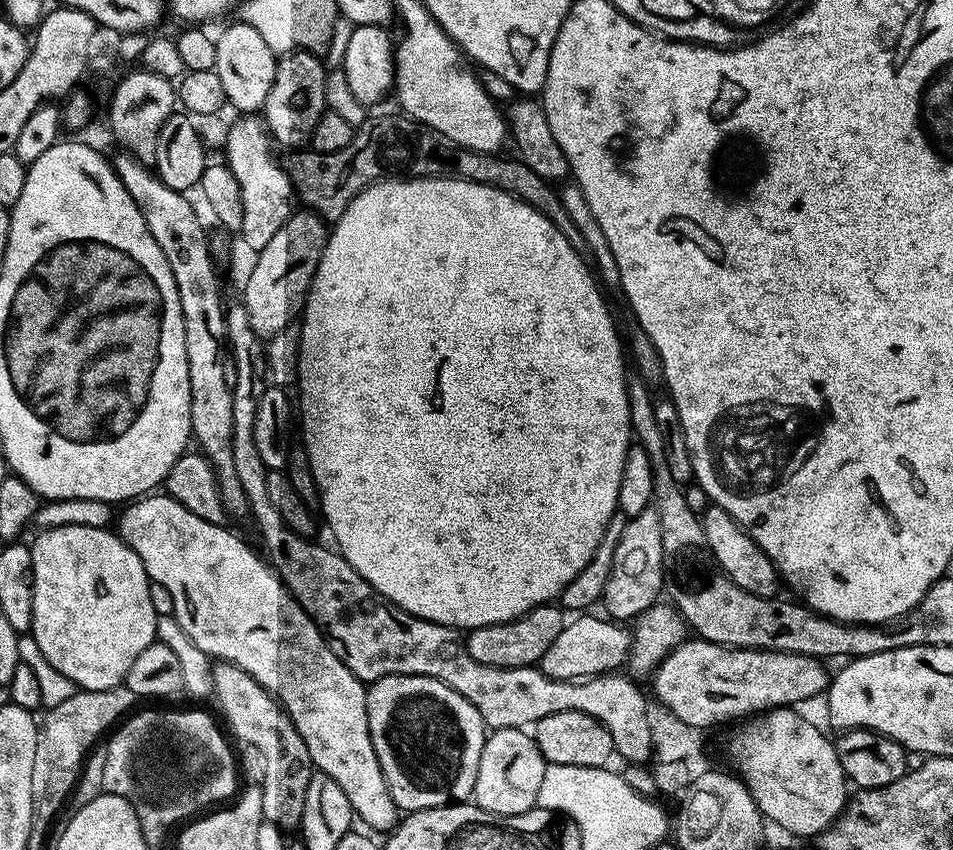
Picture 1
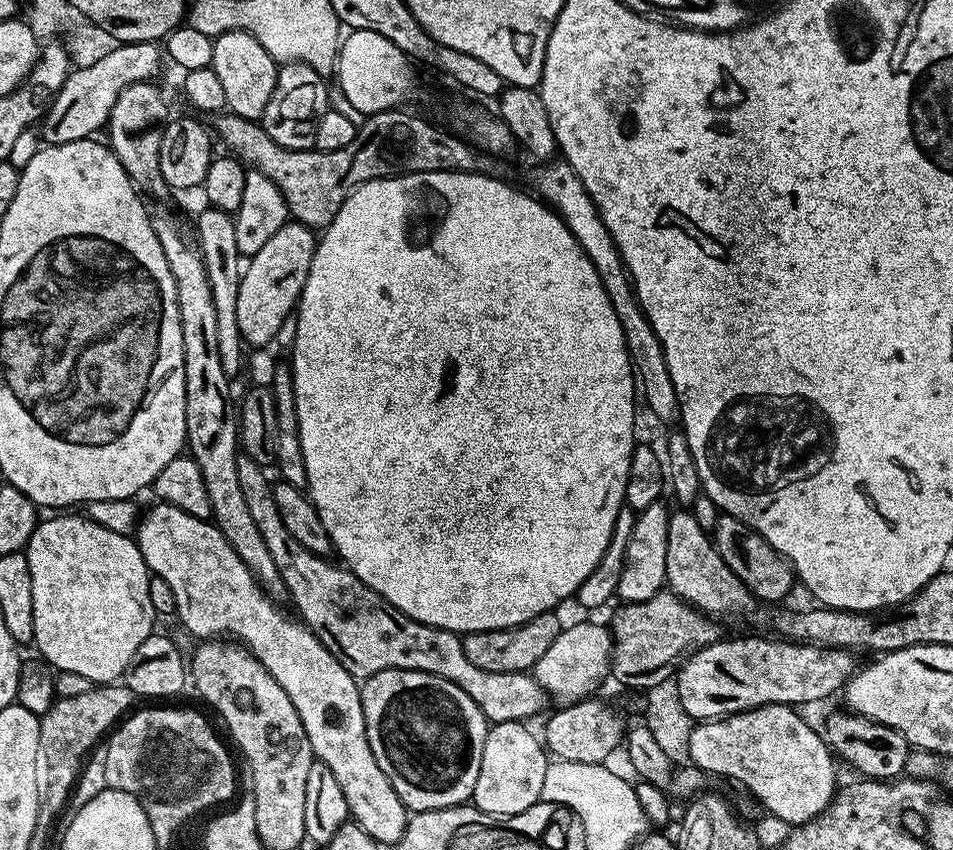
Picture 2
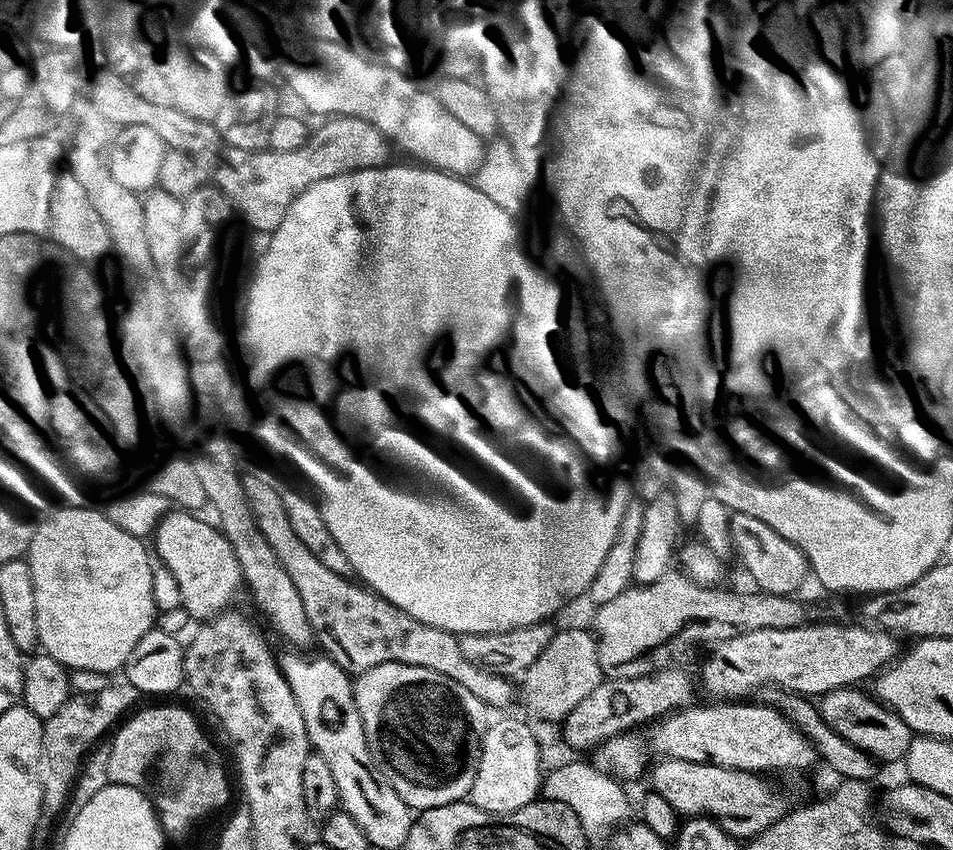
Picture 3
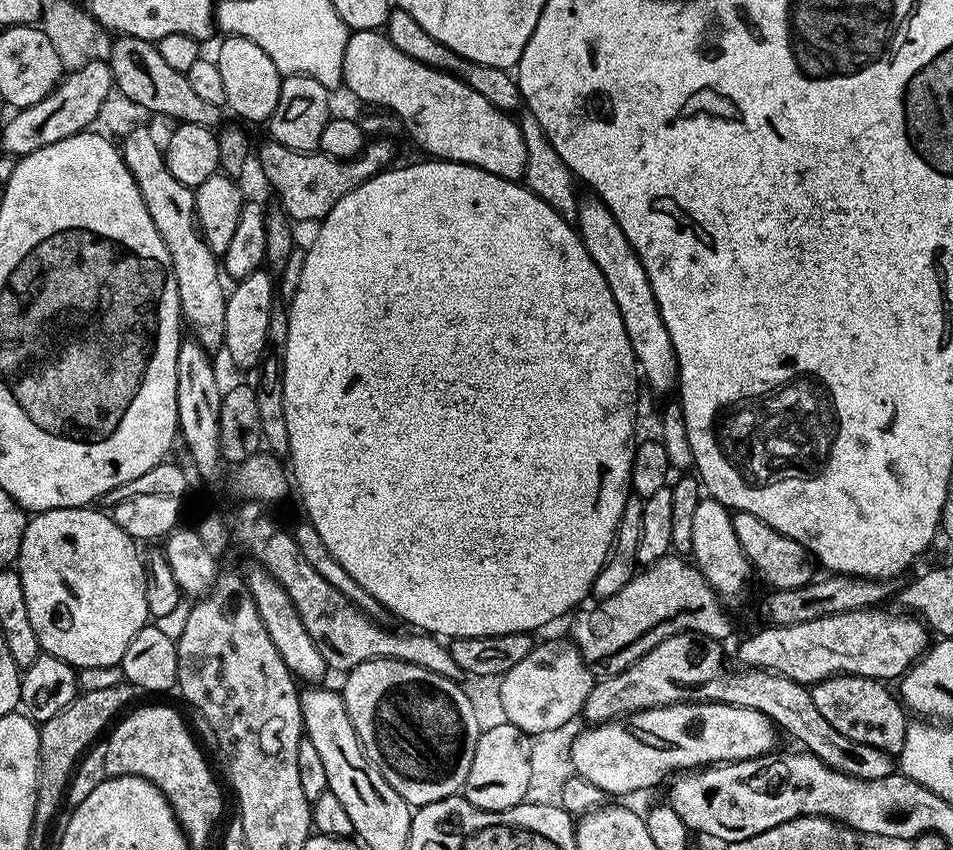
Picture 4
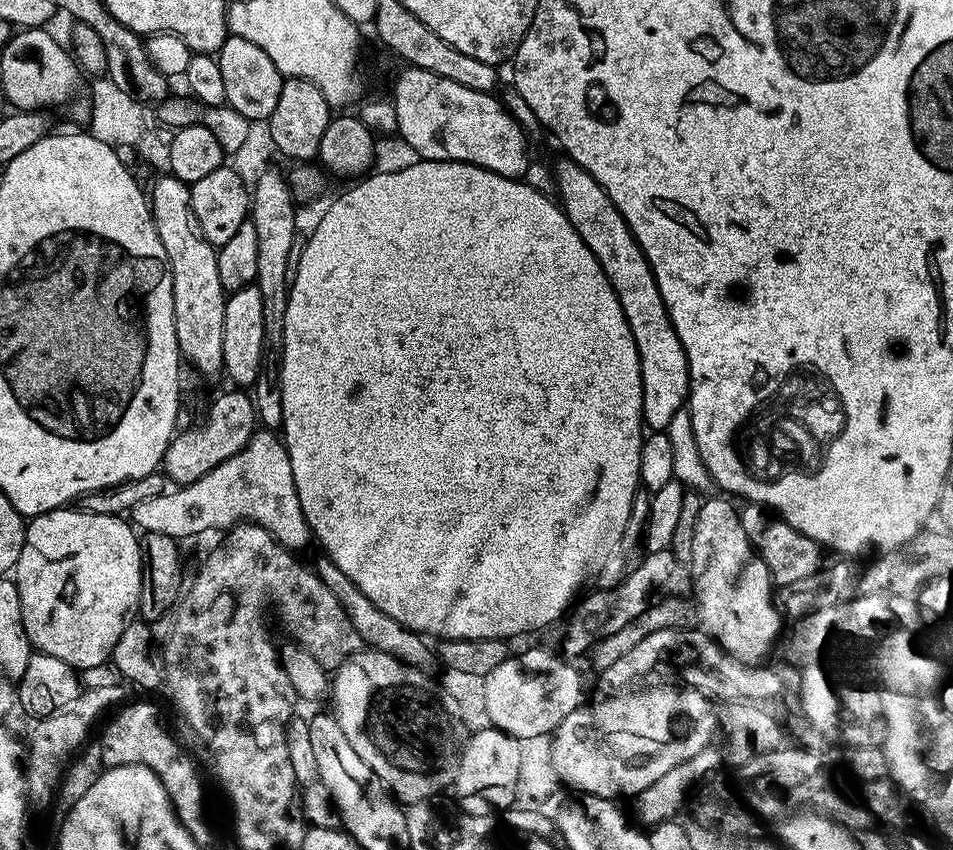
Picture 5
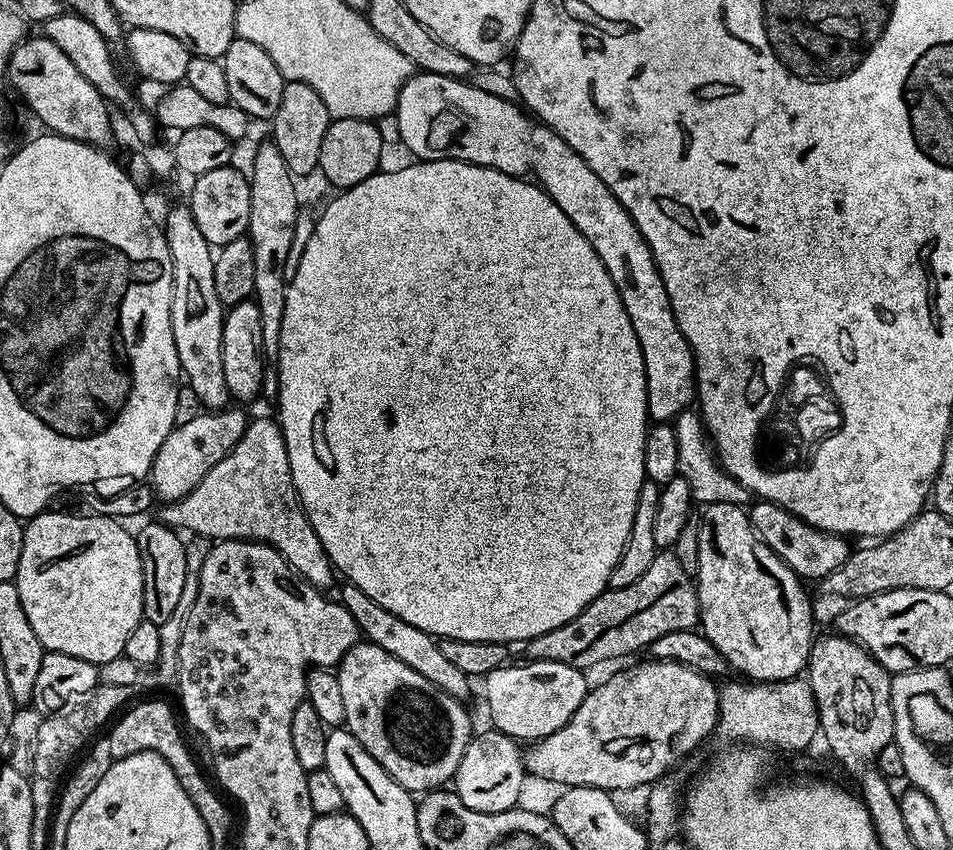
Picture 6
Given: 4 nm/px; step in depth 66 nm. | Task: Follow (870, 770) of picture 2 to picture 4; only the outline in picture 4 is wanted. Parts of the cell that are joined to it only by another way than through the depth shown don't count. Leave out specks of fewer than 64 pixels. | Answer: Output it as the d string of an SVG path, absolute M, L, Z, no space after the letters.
M831 676L829 680L811 685L810 691L814 706L818 706L822 718L826 718L838 734L846 734L846 738L854 742L866 742L866 746L878 746L898 754L904 745L910 720L903 703L884 688L887 687L881 681L867 680L864 676Z

